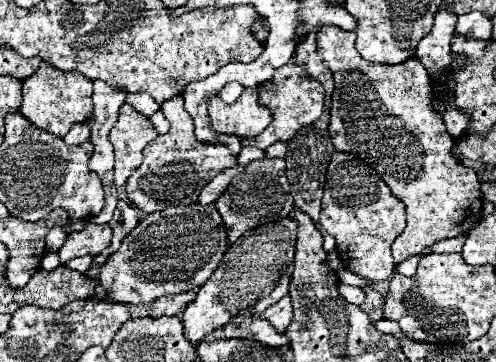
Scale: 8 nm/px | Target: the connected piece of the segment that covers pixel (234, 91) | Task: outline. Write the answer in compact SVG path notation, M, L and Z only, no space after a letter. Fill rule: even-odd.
M229 82L227 86L223 86L223 90L219 92L219 96L223 98L223 102L233 104L241 96L241 92L243 92L243 86L239 82Z

